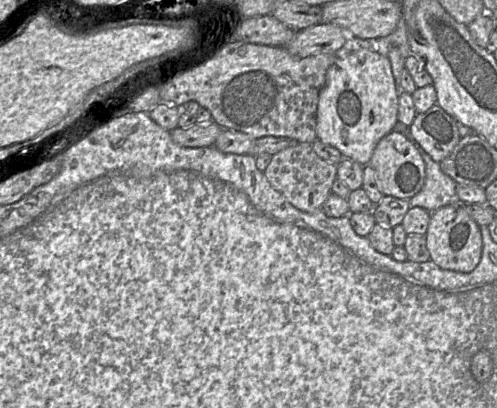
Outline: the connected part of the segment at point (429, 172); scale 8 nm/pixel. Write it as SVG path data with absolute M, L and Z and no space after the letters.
M397 122L392 131L404 134L418 148L425 163L426 175L422 189L408 202L410 207L421 207L428 212L450 205L461 204L456 193L457 183L440 168L438 162L434 161L420 146L417 144L409 131L409 126Z

